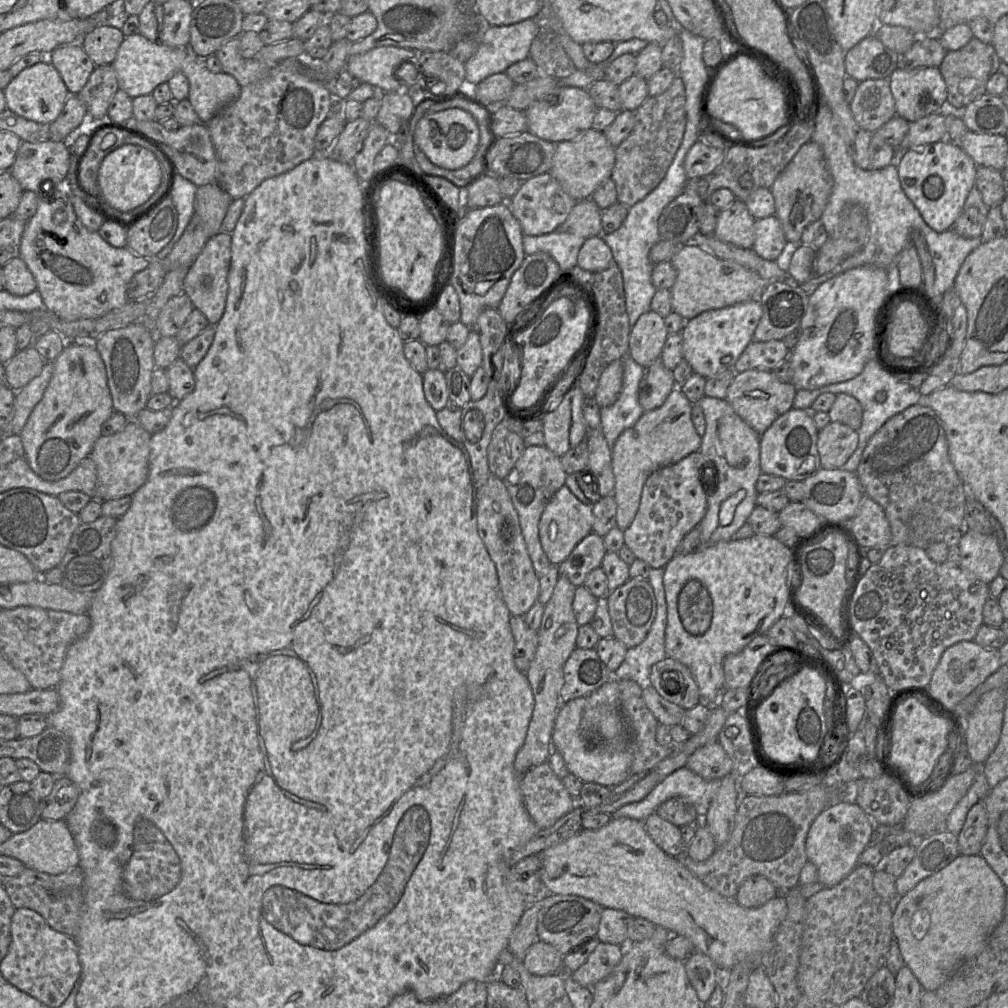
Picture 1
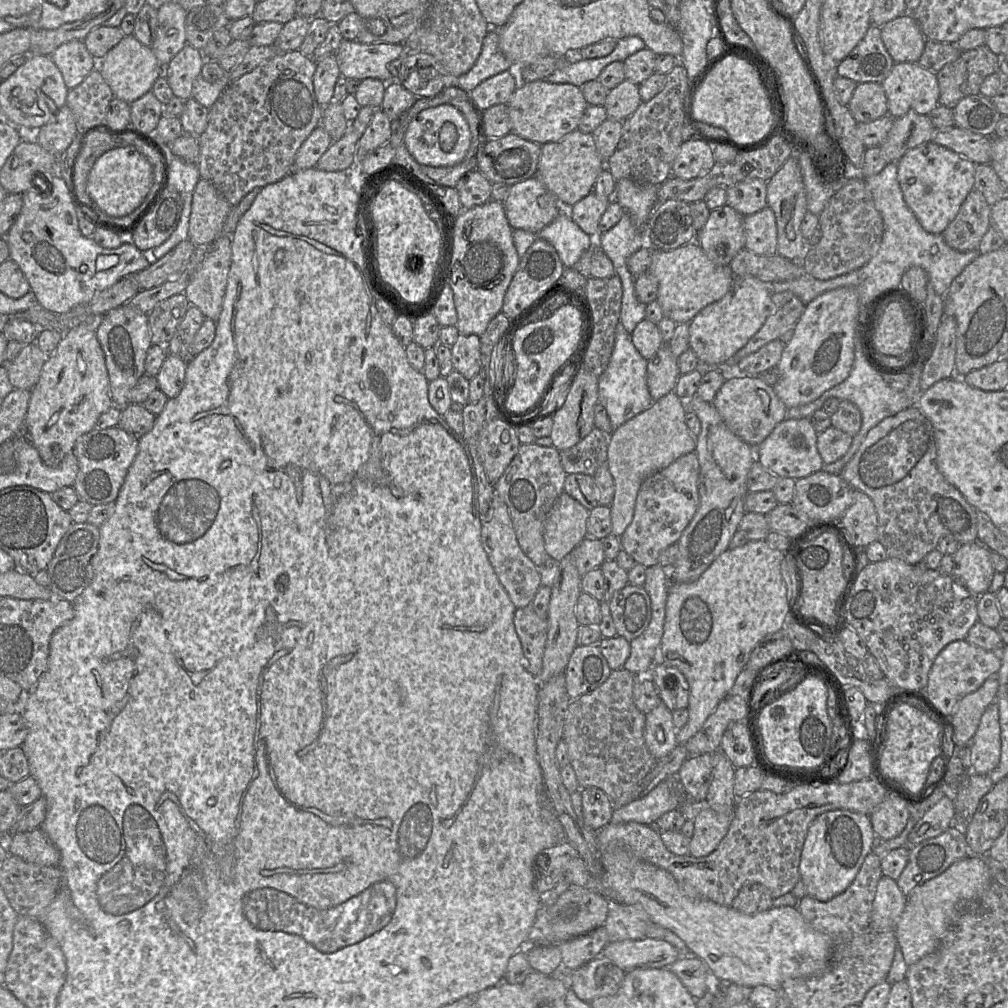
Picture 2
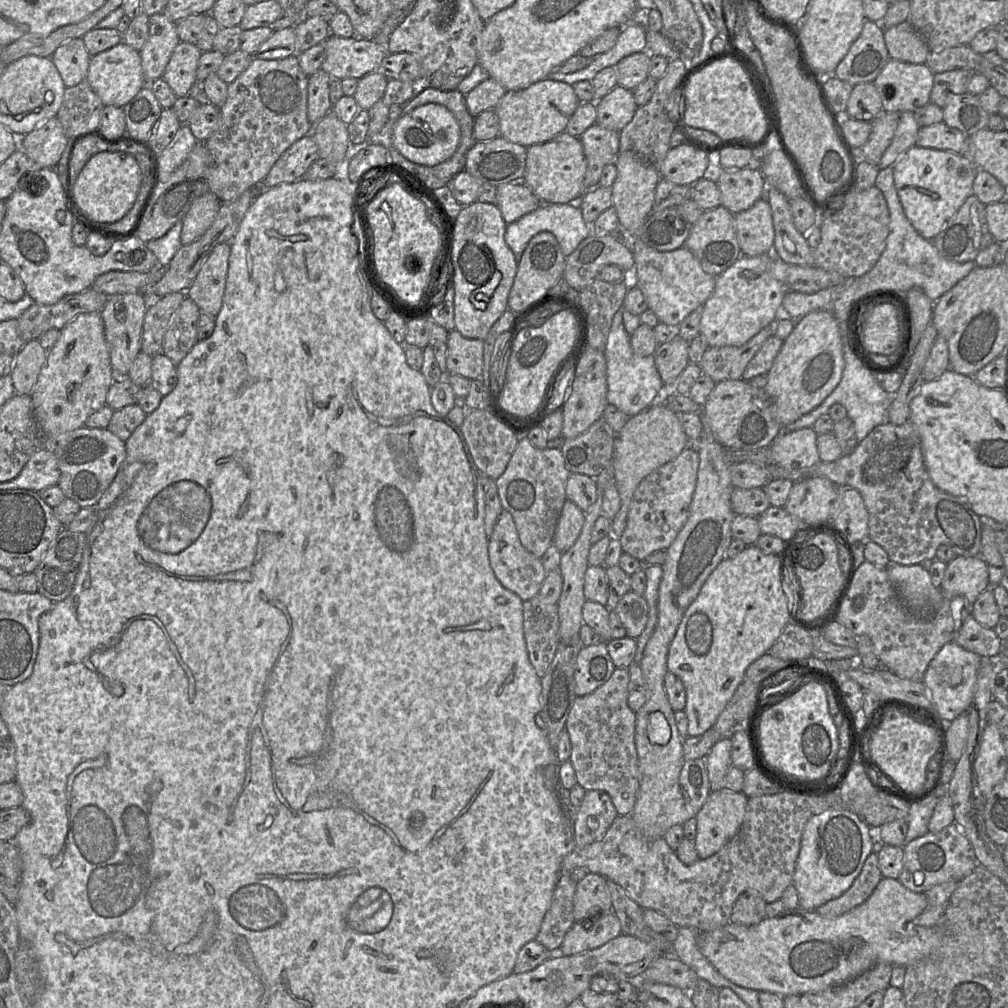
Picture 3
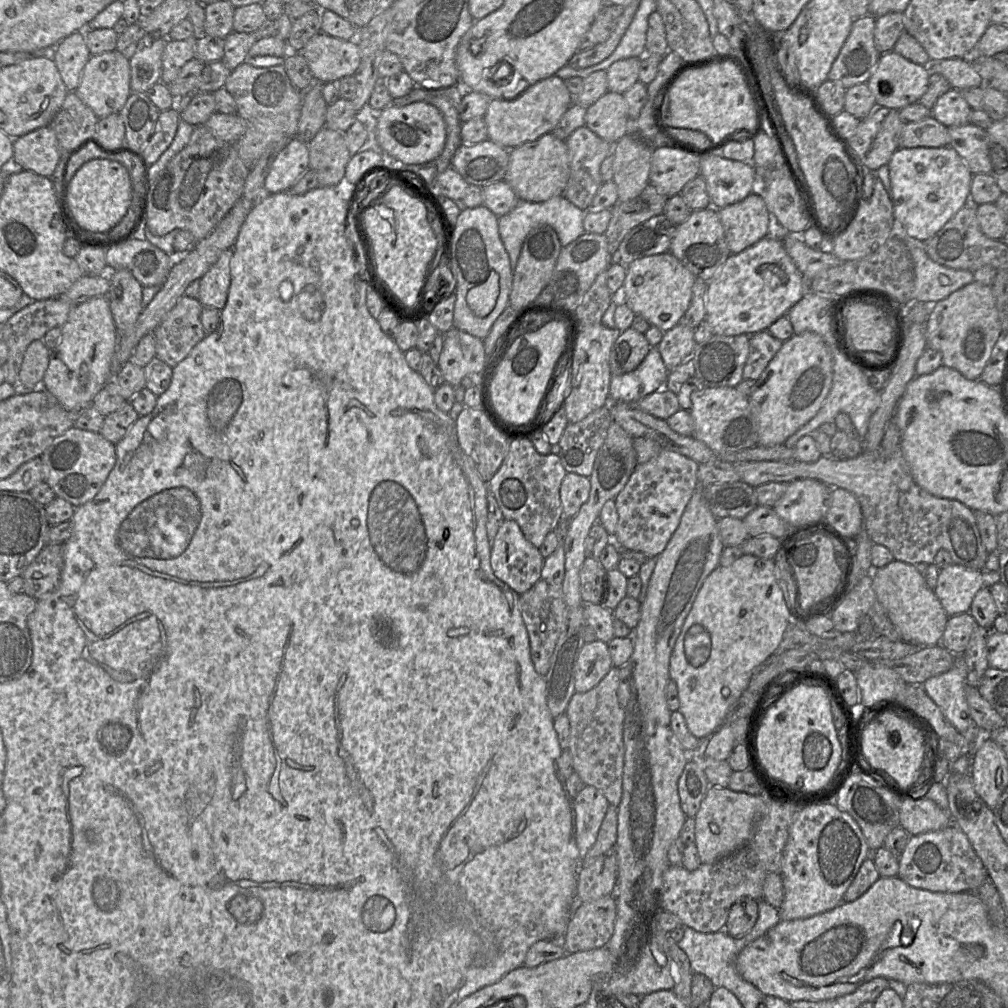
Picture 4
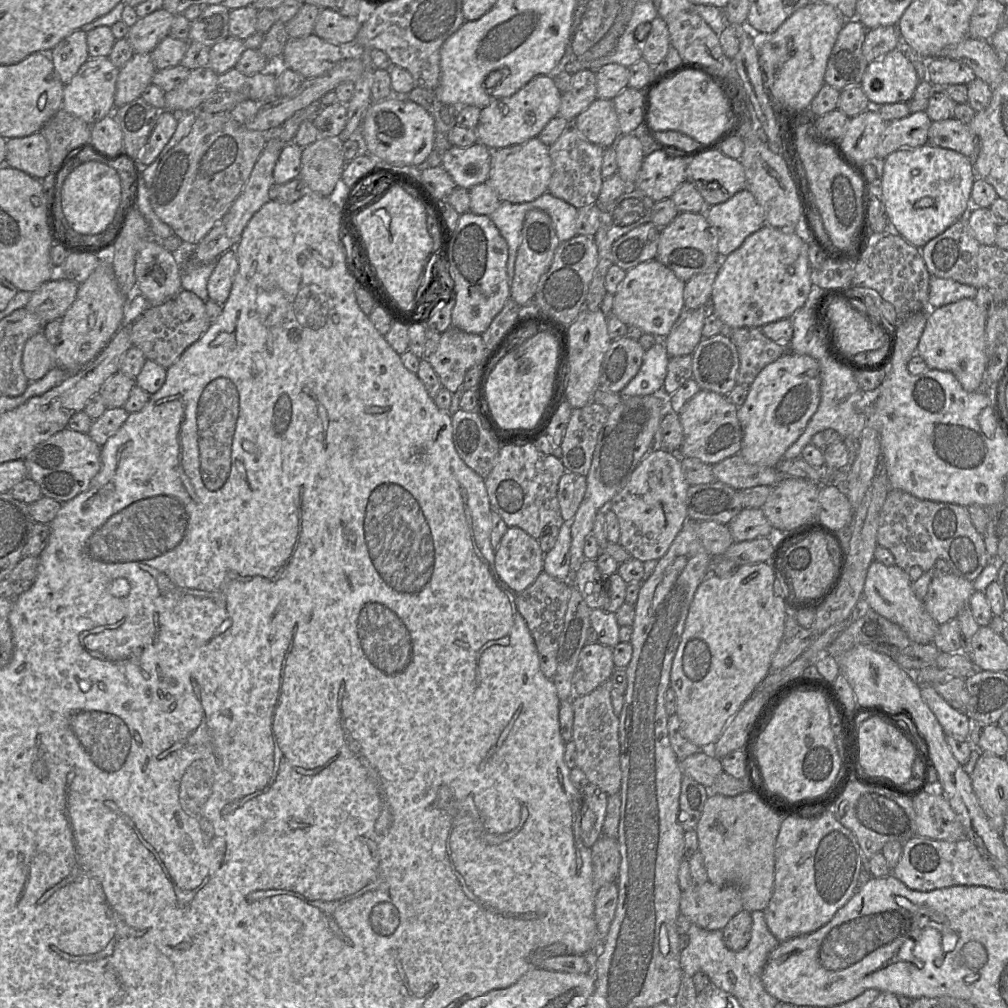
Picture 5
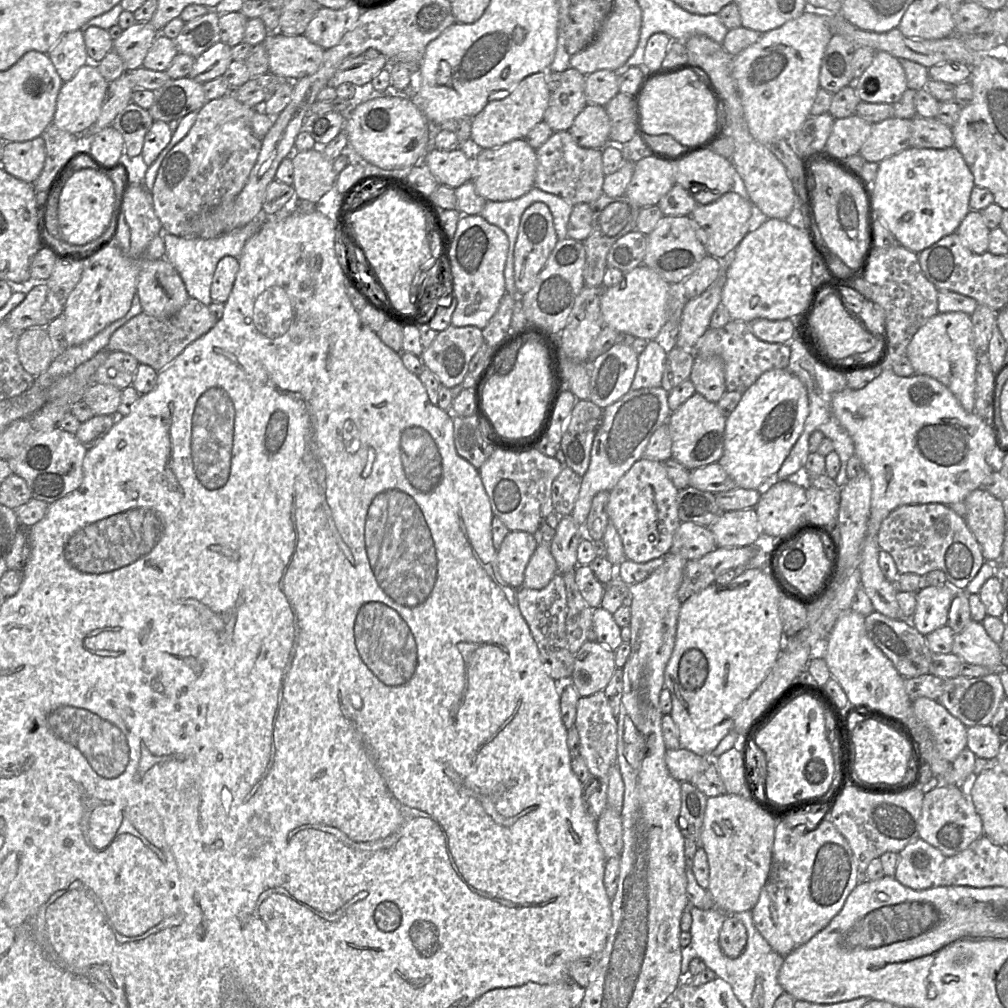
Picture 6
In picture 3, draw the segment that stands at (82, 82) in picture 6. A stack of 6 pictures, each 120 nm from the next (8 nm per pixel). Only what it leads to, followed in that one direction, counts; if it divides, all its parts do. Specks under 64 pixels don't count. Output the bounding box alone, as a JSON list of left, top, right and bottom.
[86,42,145,108]

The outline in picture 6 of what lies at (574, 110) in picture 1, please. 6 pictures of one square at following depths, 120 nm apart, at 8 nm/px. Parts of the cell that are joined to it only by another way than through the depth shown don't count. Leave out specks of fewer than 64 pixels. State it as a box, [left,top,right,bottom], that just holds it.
[471,73,551,148]

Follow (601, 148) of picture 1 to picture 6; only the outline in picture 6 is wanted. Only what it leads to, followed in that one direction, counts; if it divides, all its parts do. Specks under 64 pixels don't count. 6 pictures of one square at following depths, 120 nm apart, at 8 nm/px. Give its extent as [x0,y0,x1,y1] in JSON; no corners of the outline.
[473,139,536,201]

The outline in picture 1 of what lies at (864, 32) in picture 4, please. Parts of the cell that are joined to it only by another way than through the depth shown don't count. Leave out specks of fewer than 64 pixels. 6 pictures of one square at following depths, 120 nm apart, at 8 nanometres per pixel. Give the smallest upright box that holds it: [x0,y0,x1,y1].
[845,34,899,82]

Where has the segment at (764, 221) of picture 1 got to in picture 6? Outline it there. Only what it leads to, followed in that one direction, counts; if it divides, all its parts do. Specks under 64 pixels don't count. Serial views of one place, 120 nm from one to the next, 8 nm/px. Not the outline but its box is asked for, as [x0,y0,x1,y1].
[690,191,752,260]

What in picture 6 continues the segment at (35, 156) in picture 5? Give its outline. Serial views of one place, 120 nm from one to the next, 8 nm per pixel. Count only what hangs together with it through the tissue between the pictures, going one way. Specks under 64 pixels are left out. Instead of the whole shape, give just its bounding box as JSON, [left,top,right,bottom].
[1,136,46,183]

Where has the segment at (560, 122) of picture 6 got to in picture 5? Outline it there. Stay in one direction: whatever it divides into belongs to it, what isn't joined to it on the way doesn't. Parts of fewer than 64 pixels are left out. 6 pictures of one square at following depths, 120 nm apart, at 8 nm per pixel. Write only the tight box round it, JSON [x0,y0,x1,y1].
[557,70,597,124]

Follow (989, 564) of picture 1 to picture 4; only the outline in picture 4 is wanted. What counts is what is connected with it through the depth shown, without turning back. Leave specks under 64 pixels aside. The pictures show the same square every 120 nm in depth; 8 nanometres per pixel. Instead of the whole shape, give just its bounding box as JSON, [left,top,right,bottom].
[934,564,984,617]

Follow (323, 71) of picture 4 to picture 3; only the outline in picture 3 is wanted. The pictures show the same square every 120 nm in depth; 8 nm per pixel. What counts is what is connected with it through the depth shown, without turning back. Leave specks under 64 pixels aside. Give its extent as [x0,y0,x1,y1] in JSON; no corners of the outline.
[321,34,390,79]

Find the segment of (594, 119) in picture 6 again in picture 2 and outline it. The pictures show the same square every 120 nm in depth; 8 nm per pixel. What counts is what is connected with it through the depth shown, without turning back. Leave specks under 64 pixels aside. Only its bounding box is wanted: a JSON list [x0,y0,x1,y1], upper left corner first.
[604,79,641,122]

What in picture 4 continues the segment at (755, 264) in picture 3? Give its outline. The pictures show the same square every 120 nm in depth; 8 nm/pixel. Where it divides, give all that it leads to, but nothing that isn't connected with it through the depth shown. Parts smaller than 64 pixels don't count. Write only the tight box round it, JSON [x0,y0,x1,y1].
[704,236,807,336]

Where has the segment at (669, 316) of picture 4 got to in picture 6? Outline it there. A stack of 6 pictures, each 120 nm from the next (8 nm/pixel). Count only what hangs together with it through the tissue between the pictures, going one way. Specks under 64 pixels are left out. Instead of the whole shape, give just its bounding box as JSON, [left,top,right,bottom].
[600,264,671,341]

